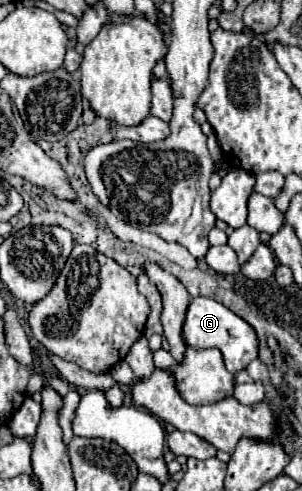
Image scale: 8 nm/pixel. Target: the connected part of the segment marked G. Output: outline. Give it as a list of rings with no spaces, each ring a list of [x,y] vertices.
[[[193,298],[187,310],[187,318],[183,324],[183,338],[191,348],[203,350],[203,348],[217,348],[223,354],[225,366],[231,374],[237,374],[239,370],[245,370],[251,360],[259,354],[259,342],[255,330],[237,314],[233,314],[229,308],[225,308],[221,302],[213,298]]]

